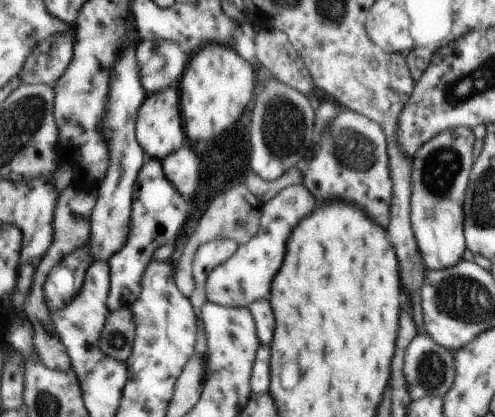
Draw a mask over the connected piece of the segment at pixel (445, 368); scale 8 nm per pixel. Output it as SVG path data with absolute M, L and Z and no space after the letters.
M418 333L406 350L406 366L404 366L406 382L411 400L429 396L444 397L452 388L455 371L455 352L446 350L439 345L428 333Z

